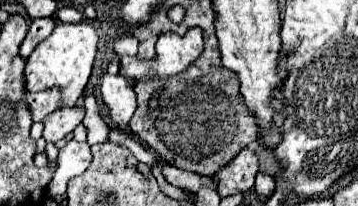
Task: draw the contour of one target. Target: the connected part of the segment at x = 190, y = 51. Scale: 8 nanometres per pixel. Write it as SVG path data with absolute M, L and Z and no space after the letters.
M192 27L186 31L186 35L176 35L172 31L160 33L158 41L156 41L156 55L152 59L140 59L138 55L130 57L130 55L120 55L120 75L130 79L132 83L138 81L154 81L154 79L168 79L172 75L178 75L182 71L186 71L204 51L202 45L202 29L200 27Z

